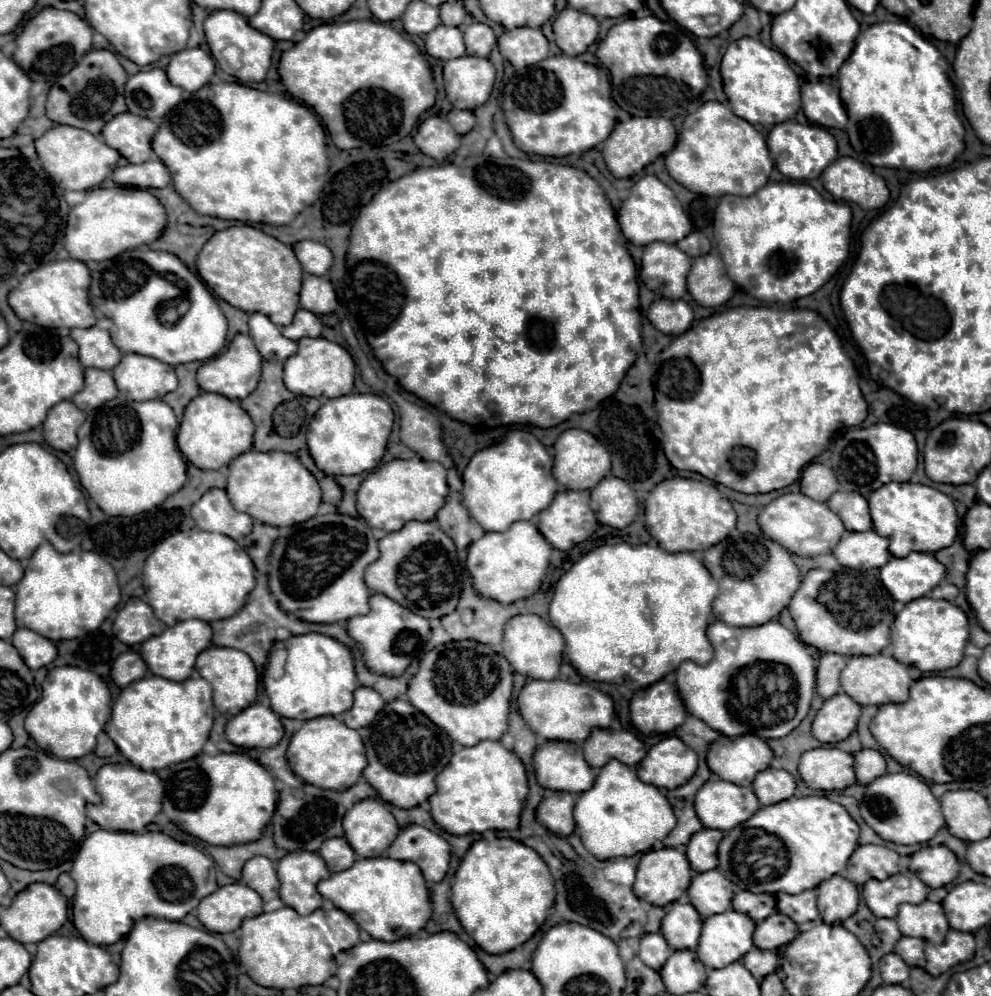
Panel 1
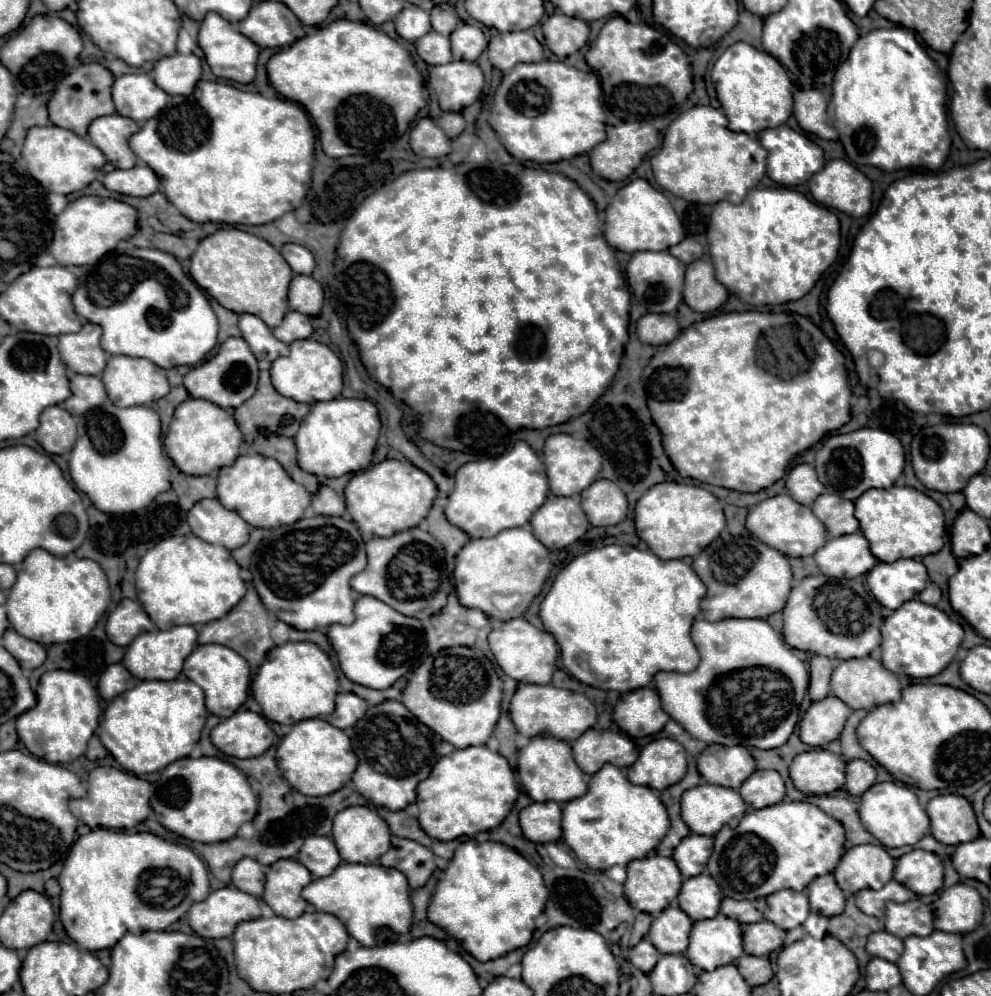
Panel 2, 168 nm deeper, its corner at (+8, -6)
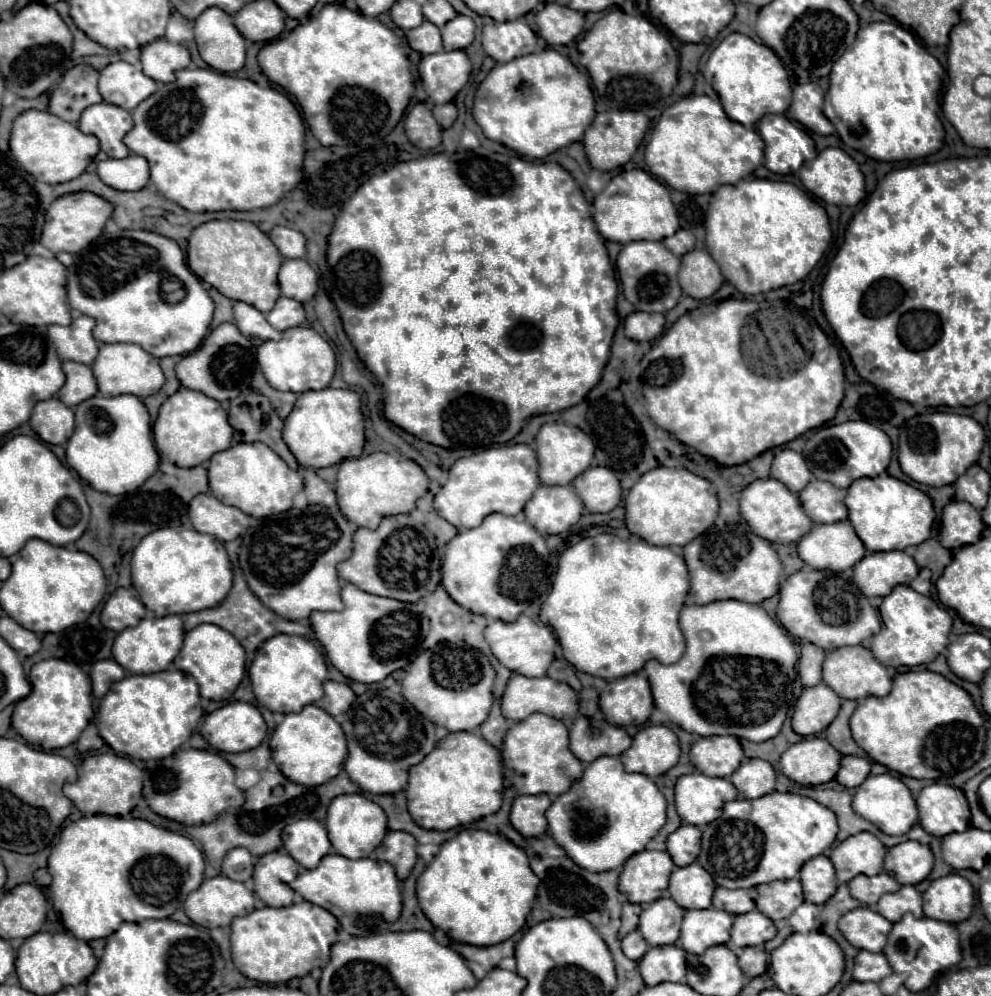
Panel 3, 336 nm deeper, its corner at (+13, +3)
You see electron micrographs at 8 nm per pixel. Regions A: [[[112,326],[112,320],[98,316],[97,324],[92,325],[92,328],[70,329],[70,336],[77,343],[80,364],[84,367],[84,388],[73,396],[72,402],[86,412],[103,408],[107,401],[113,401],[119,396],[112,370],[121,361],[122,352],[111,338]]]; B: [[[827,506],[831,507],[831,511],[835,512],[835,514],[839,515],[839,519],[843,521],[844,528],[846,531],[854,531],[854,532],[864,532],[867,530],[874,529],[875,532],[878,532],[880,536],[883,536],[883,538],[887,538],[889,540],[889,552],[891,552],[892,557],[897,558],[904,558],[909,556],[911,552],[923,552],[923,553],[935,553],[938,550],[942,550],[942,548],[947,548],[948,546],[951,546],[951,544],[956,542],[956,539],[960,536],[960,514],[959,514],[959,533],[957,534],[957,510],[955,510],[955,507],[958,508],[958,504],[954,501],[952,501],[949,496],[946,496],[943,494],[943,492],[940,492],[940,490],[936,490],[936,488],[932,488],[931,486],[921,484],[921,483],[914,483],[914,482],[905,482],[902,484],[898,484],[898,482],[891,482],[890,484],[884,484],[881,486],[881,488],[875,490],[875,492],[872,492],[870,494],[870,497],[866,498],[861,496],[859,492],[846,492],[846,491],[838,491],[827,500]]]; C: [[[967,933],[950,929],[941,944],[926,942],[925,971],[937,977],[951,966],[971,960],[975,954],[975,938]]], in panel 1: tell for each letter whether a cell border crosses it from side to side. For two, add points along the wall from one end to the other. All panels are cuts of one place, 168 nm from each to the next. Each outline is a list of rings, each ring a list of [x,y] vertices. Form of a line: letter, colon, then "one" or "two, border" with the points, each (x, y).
A: two, border (84, 368), (91, 366), (111, 371)
B: two, border (867, 498), (870, 513), (873, 528)
C: one

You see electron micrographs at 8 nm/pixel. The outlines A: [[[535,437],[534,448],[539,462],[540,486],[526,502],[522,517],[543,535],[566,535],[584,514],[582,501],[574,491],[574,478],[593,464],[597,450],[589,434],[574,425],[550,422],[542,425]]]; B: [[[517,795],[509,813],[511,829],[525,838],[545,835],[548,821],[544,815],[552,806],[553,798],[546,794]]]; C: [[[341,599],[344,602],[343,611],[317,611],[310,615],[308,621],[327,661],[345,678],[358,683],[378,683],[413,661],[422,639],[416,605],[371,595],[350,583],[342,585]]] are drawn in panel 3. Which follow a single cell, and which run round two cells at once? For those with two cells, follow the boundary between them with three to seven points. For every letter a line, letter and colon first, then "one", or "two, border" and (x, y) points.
A: two, border (541, 484), (557, 485), (572, 484)
B: one
C: one

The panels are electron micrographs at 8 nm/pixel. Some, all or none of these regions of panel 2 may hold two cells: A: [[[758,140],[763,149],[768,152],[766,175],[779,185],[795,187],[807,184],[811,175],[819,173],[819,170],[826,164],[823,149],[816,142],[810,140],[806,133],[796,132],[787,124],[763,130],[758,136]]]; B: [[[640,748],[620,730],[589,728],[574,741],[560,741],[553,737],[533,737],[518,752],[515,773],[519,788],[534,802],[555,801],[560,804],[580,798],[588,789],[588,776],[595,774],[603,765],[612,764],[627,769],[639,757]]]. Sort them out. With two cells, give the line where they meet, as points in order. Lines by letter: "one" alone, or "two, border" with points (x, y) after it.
A: one
B: two, border (571, 742), (569, 744), (572, 757), (576, 765), (587, 776)

